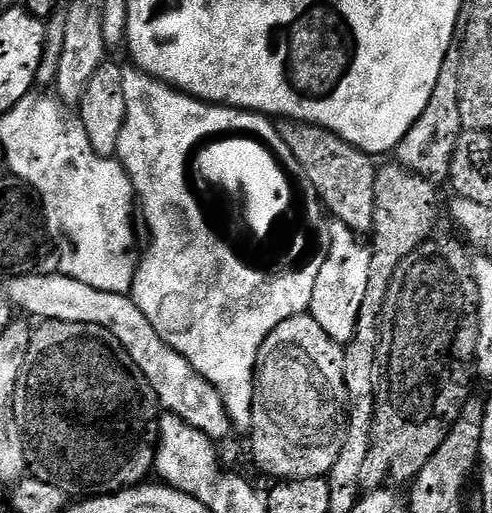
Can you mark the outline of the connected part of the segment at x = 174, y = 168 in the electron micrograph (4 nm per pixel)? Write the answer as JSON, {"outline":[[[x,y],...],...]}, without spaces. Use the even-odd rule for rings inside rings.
{"outline":[[[135,66],[124,68],[122,90],[126,90],[126,118],[122,126],[122,134],[118,138],[116,156],[132,179],[132,188],[137,194],[139,203],[144,203],[144,220],[148,223],[149,234],[153,236],[153,240],[148,244],[148,249],[145,252],[143,249],[142,255],[139,257],[130,295],[138,306],[138,310],[142,310],[142,314],[146,314],[150,326],[154,326],[154,330],[158,330],[158,338],[162,338],[162,342],[166,342],[166,346],[178,350],[178,354],[182,354],[182,358],[186,358],[186,362],[190,362],[190,366],[194,366],[194,370],[198,370],[198,374],[202,374],[202,378],[206,378],[216,387],[226,406],[226,414],[232,419],[233,429],[237,433],[251,433],[258,350],[262,350],[262,342],[266,342],[266,338],[279,324],[286,322],[286,318],[305,315],[312,307],[314,282],[318,280],[321,262],[328,256],[330,224],[329,221],[324,221],[325,209],[321,207],[320,196],[310,182],[310,178],[306,178],[298,158],[294,158],[290,146],[286,146],[286,142],[280,136],[279,127],[267,115],[218,104],[206,104],[194,96],[187,96],[185,92],[179,92],[171,84],[163,84],[161,80],[148,76]],[[224,144],[256,144],[256,148],[264,148],[264,156],[268,156],[268,160],[272,160],[272,168],[276,168],[276,172],[280,172],[280,180],[284,180],[284,184],[280,184],[280,188],[284,188],[284,192],[288,192],[288,200],[284,200],[284,208],[280,208],[280,212],[276,212],[276,216],[272,216],[272,220],[260,220],[260,228],[268,228],[268,232],[256,232],[256,224],[252,224],[252,220],[248,220],[248,212],[244,212],[244,200],[248,200],[248,192],[244,192],[244,188],[248,188],[248,184],[244,184],[244,180],[240,180],[240,184],[224,184],[224,176],[232,176],[232,172],[236,172],[236,164],[232,164],[232,160],[224,160],[224,156],[220,156],[220,148],[224,148]],[[232,188],[240,188],[240,200],[236,200],[236,196],[232,196]]]}

